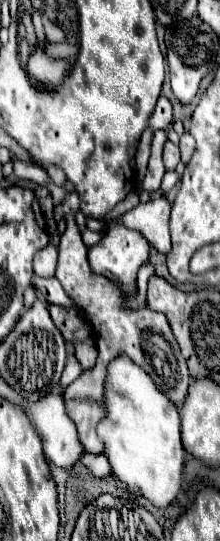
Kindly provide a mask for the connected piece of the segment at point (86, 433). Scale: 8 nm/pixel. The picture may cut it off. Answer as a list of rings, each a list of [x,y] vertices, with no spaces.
[[[79,399],[79,401],[65,401],[65,411],[77,425],[79,441],[83,443],[87,453],[103,453],[103,441],[97,435],[97,423],[105,417],[105,409],[99,401]]]

